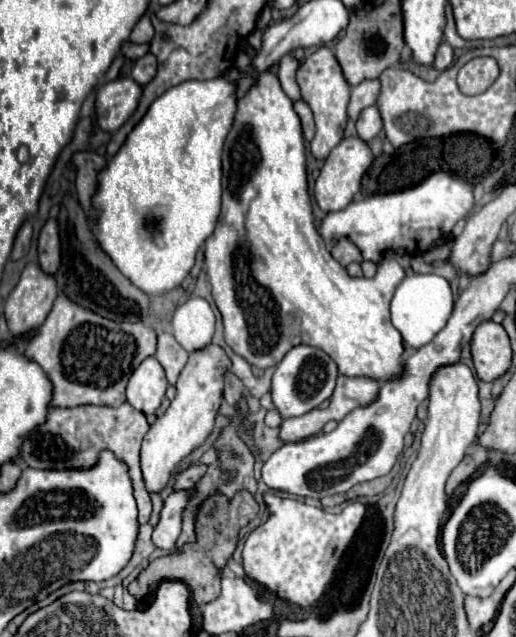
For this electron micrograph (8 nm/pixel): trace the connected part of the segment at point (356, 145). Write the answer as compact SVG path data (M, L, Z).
M359 136L343 138L331 150L331 154L325 160L325 164L321 168L321 174L319 174L317 182L315 182L315 200L317 200L319 208L325 210L325 212L335 212L335 210L345 208L353 200L353 196L359 192L361 178L363 178L365 170L371 166L371 162L373 162L373 154L371 154L369 142L361 140Z

